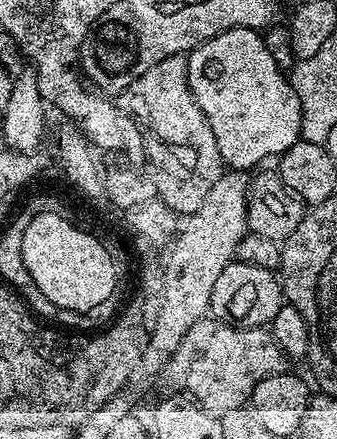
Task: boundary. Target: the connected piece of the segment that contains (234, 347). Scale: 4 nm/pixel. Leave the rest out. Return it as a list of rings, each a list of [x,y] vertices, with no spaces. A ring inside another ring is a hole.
[[[207,315],[192,323],[192,327],[188,327],[188,335],[180,339],[180,347],[176,347],[176,351],[170,356],[164,377],[178,388],[175,390],[185,391],[209,413],[221,415],[233,409],[243,408],[249,402],[256,383],[260,383],[260,379],[268,375],[287,372],[286,364],[286,352],[276,343],[269,328],[257,325],[229,325],[227,321],[219,321],[217,317]]]

